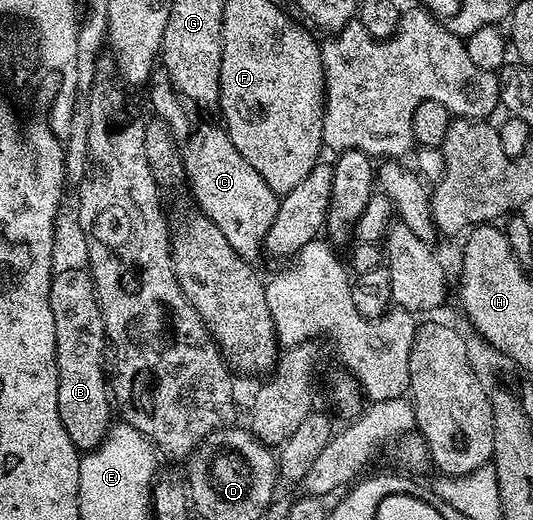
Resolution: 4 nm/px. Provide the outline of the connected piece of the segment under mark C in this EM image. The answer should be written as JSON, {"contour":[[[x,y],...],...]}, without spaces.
{"contour":[[[157,75],[148,90],[148,100],[156,111],[153,113],[172,129],[172,139],[177,145],[183,146],[184,175],[187,187],[192,187],[191,199],[195,207],[205,212],[210,222],[222,230],[226,242],[234,246],[243,260],[255,261],[255,256],[261,255],[262,241],[270,230],[270,222],[274,222],[274,214],[278,214],[278,194],[270,190],[270,186],[266,186],[266,178],[262,178],[262,174],[258,174],[258,170],[254,170],[254,166],[238,154],[234,142],[230,142],[227,131],[219,123],[204,124],[196,132],[192,116],[188,113],[189,105],[167,75]]]}

